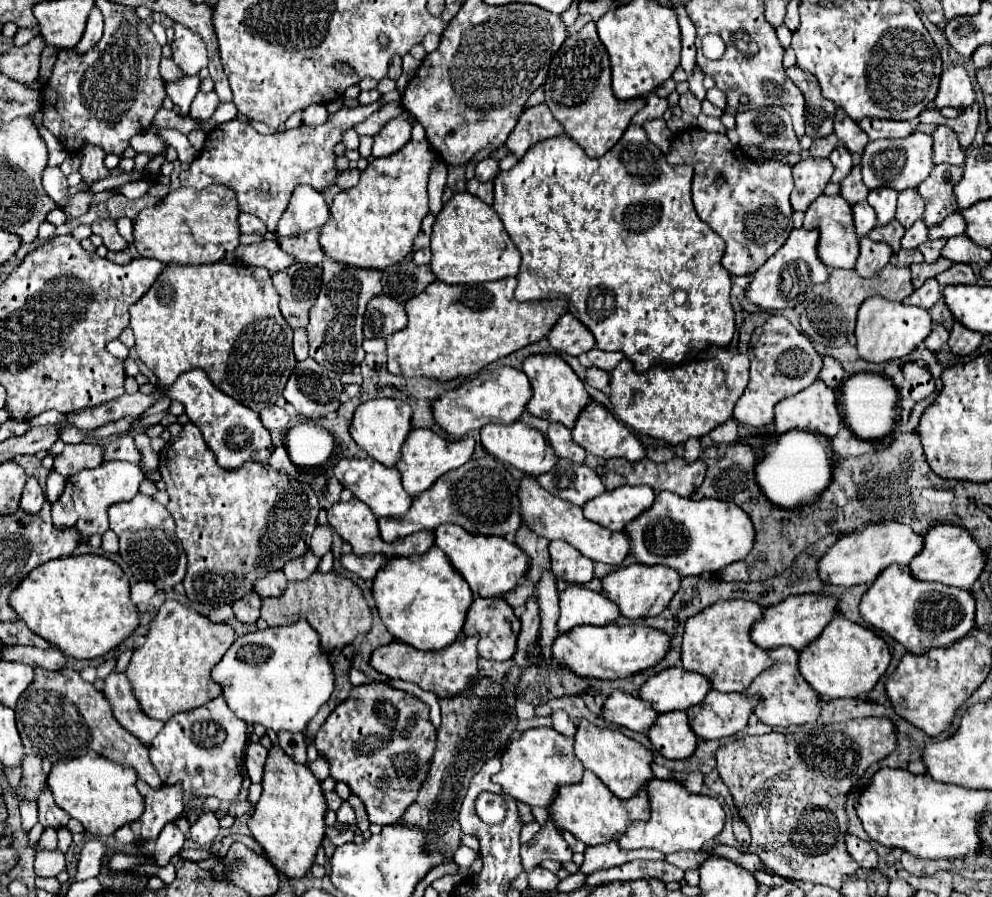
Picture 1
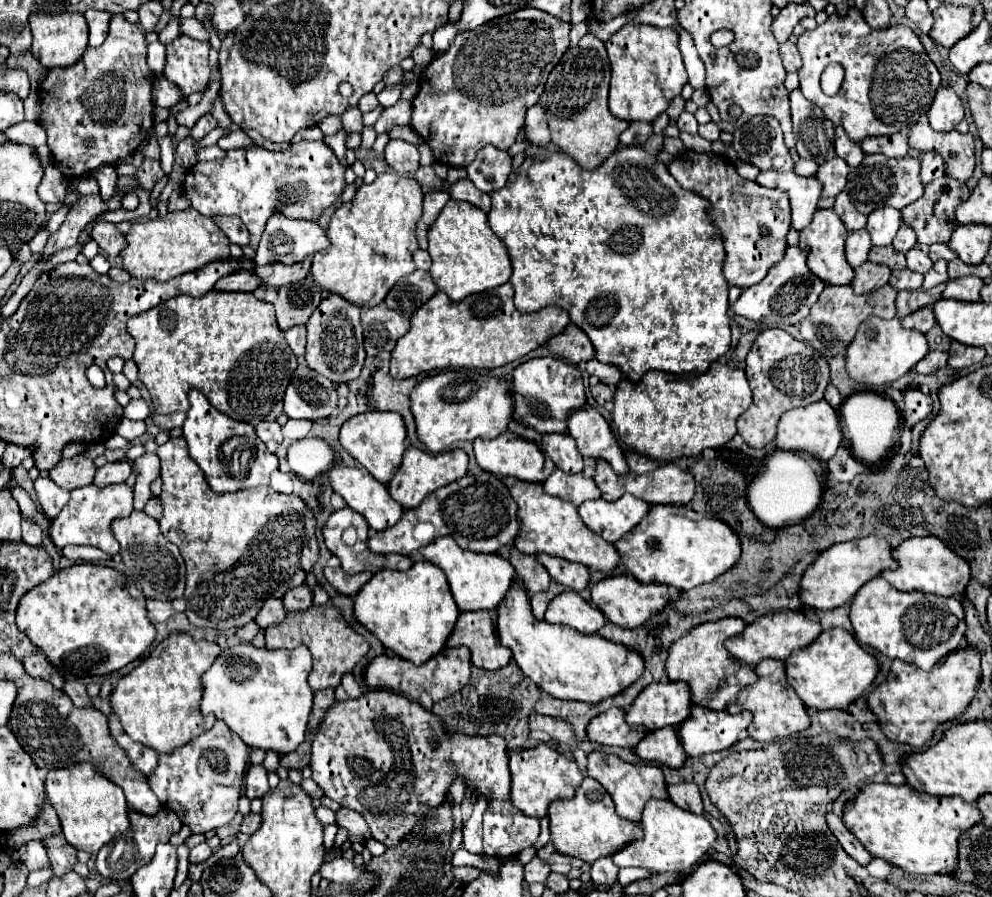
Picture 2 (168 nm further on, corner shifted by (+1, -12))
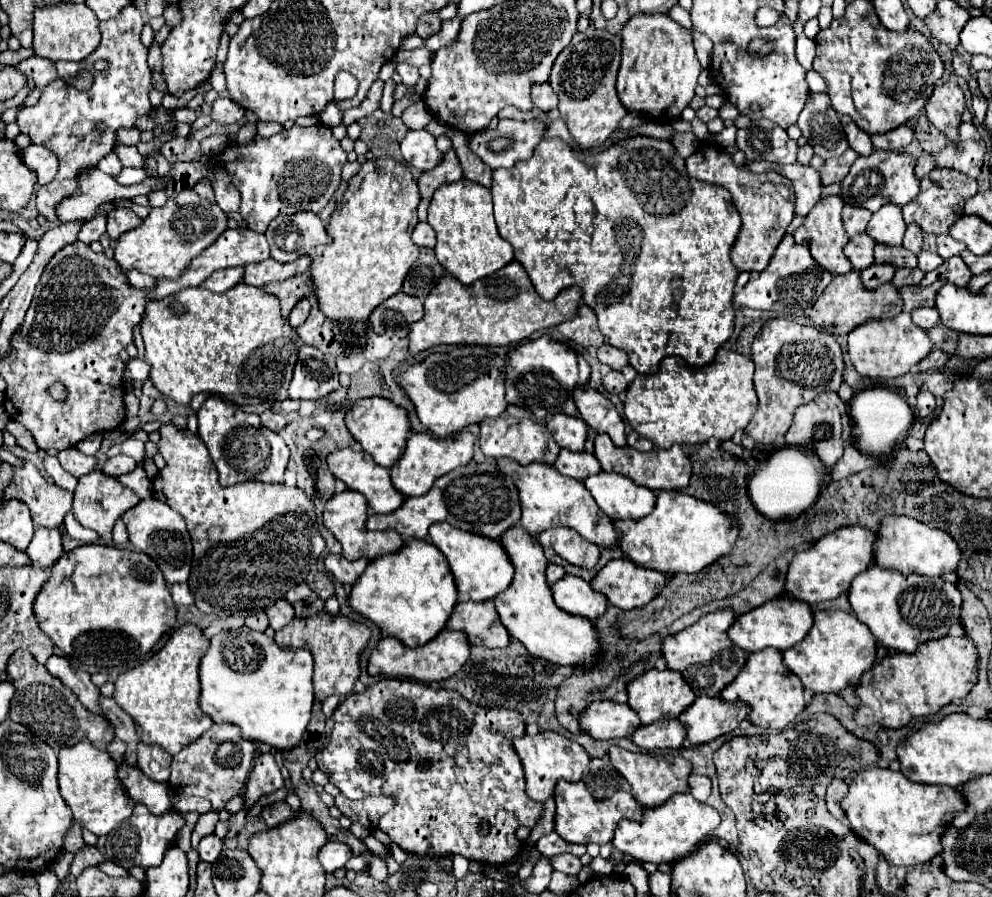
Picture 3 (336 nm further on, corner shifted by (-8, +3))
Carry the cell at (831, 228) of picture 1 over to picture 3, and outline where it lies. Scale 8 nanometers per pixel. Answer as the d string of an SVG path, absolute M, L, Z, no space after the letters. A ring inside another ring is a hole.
M840 196L822 198L804 220L810 254L830 274L846 274L852 270L850 260L846 260L842 252L844 244L848 242L842 224L842 206L844 202Z

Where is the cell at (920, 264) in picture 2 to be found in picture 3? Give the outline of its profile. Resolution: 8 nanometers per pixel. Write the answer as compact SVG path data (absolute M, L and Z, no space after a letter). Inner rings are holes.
M922 250L918 254L918 268L922 268L924 272L932 272L934 268L938 268L942 264L942 258L936 254L936 252L930 252L930 250Z

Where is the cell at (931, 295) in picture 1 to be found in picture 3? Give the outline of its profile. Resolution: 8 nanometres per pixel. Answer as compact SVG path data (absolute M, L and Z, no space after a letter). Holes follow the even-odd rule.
M918 308L912 312L912 320L914 324L918 324L924 330L930 330L934 324L938 324L938 310L932 308Z

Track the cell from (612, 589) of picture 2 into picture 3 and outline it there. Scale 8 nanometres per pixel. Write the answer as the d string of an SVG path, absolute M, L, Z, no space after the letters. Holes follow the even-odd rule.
M612 560L590 584L594 590L604 594L612 606L634 610L654 600L654 596L662 592L664 584L668 584L668 576L658 570L642 568L630 560Z

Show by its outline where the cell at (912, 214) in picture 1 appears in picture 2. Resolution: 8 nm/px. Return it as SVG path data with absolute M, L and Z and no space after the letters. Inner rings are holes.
M901 225L899 233L897 233L895 241L893 241L893 249L901 251L901 253L907 253L911 247L915 247L915 235L913 235L913 231L909 231L909 227Z

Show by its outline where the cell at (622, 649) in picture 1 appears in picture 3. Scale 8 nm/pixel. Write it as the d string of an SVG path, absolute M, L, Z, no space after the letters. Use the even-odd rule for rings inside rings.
M514 526L500 538L500 544L506 548L516 570L512 584L494 598L498 616L510 636L520 640L534 658L558 666L574 666L578 670L590 668L590 664L598 660L598 628L588 618L566 614L556 606L544 574L548 560L538 540L534 540L520 526Z

